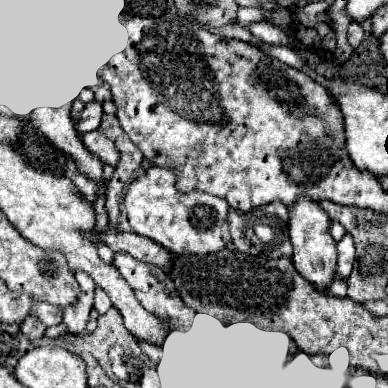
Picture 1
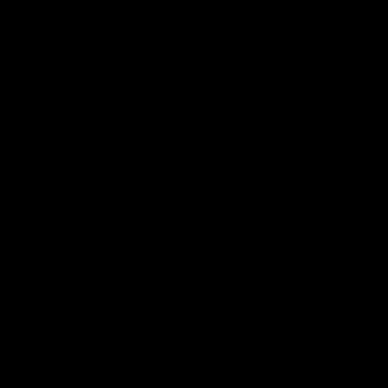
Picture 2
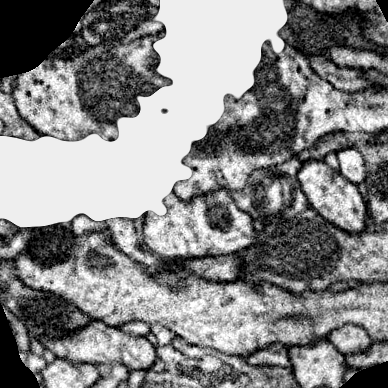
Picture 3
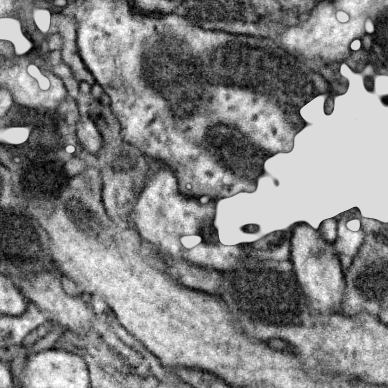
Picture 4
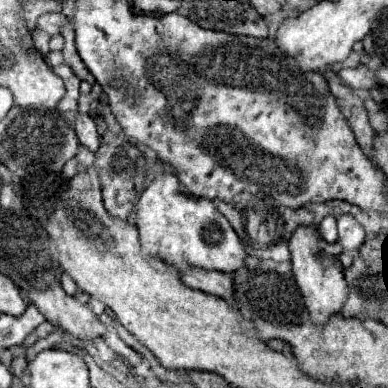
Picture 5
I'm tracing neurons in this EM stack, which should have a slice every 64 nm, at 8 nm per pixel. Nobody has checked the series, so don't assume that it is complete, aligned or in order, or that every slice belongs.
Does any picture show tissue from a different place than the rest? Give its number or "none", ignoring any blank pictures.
none

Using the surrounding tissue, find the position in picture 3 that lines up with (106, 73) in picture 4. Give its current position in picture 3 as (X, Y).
(60, 128)

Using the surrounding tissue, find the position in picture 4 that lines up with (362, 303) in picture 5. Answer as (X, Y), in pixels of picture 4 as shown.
(362, 303)

